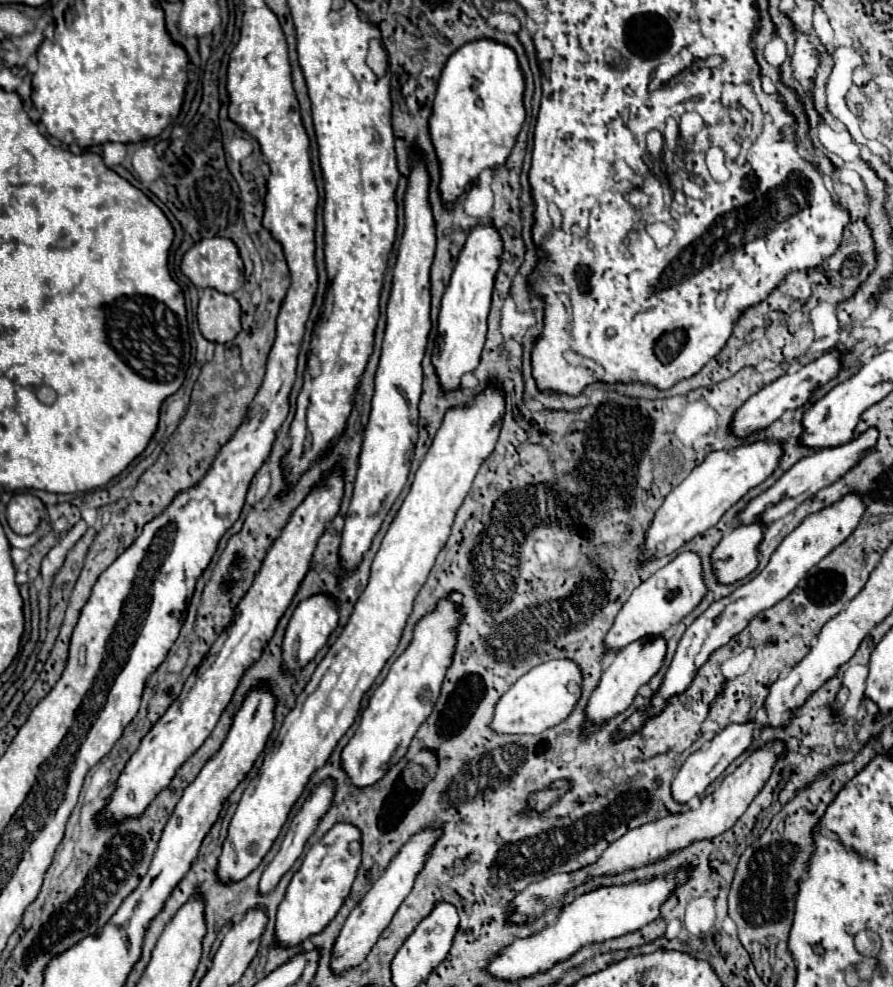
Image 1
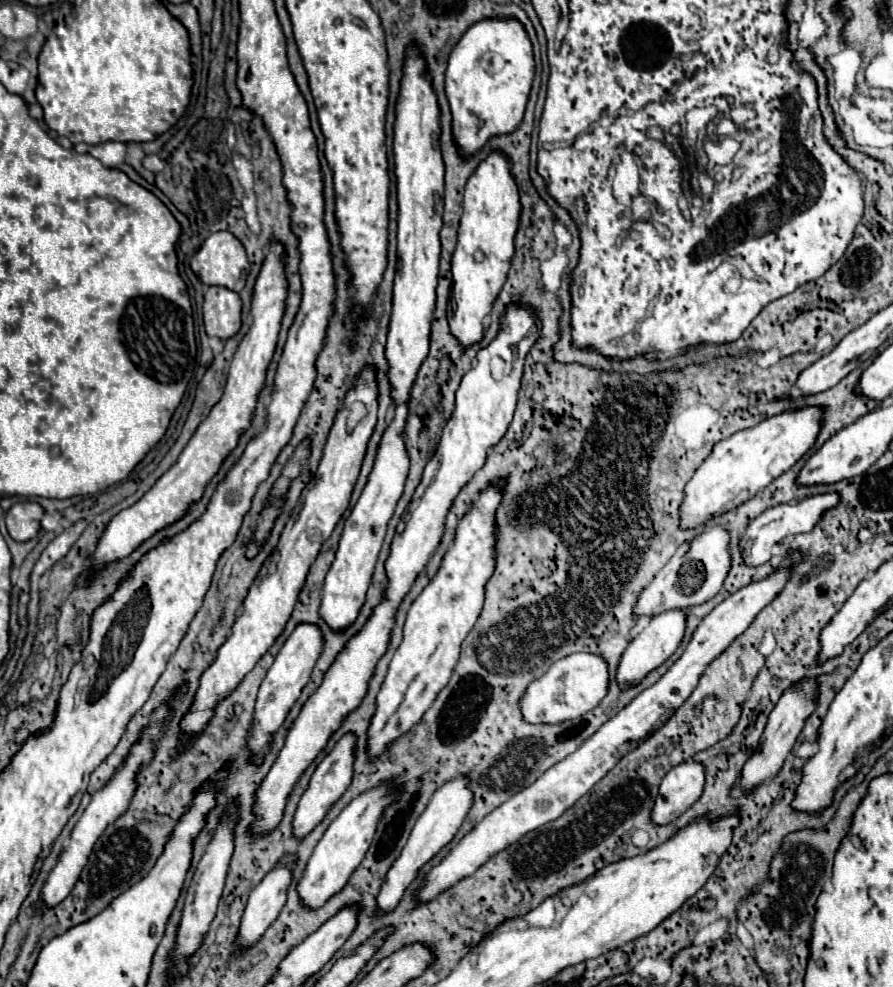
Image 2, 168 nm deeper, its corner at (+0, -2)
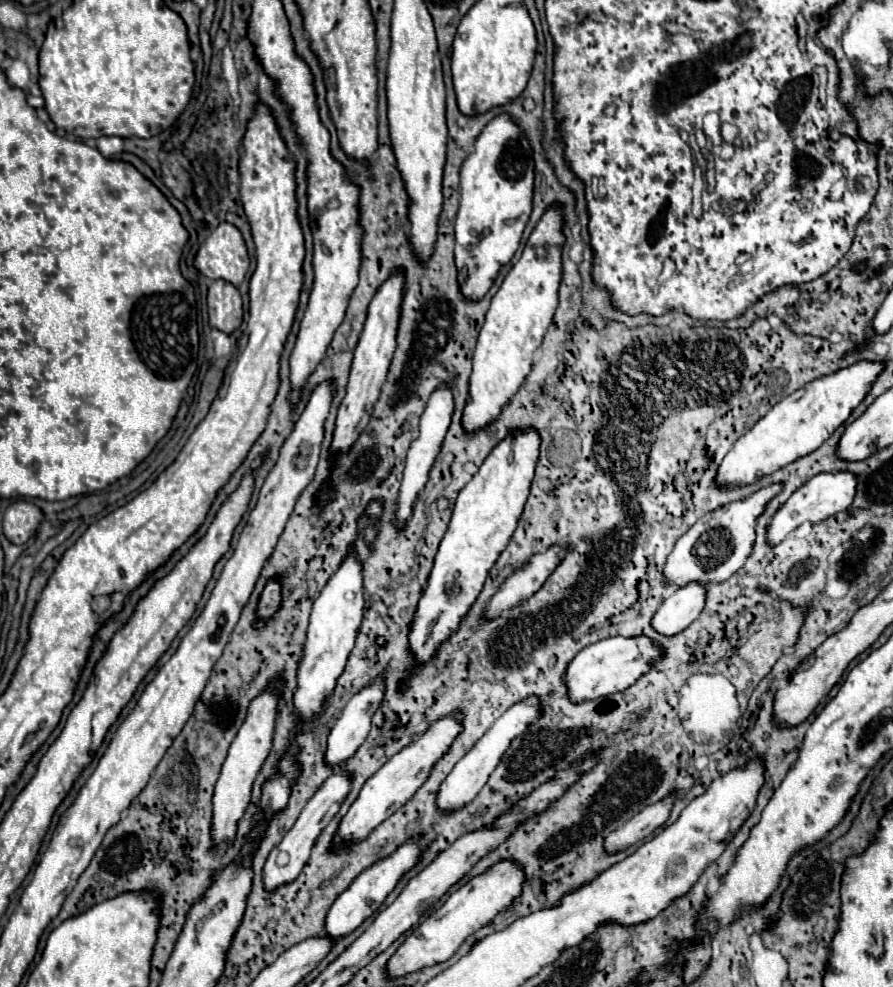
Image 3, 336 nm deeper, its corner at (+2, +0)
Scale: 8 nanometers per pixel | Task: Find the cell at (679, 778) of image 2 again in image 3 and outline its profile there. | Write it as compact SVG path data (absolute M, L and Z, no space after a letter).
M668 794L660 802L646 806L642 812L638 812L622 828L618 828L614 834L610 834L606 838L606 844L604 844L606 850L608 852L624 850L626 846L636 844L638 840L644 840L646 836L650 836L656 828L660 828L668 820L668 814L674 806L674 800L676 800L674 794Z

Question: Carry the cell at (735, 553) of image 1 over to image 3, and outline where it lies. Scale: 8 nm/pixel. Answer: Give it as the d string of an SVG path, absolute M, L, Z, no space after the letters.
M836 472L836 474L818 474L804 486L800 486L772 516L770 524L766 526L766 544L776 546L780 544L792 530L796 530L800 524L810 522L818 524L842 510L846 510L852 504L852 498L856 494L856 478L850 472Z

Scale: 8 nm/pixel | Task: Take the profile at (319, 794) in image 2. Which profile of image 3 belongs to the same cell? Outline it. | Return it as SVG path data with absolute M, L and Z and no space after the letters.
M378 680L350 698L328 736L328 748L324 758L326 766L340 766L344 760L356 754L356 750L370 732L370 718L380 706L382 692L384 686L382 680Z

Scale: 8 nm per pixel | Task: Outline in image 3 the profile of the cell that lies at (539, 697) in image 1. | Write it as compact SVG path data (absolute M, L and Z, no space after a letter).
M616 636L616 638L606 638L596 644L590 644L572 658L572 662L566 666L562 674L562 680L568 688L568 700L572 704L580 704L586 700L622 692L628 686L632 686L642 674L646 674L650 662L658 656L662 656L662 650L654 646L646 636L640 638Z

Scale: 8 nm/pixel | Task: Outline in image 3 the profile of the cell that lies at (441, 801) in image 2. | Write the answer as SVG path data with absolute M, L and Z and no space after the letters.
M528 698L526 702L514 704L508 712L504 712L494 722L494 726L474 744L474 748L452 768L452 772L446 776L446 780L440 784L440 790L436 794L436 808L446 814L446 812L454 812L454 810L460 810L466 804L470 804L476 798L476 794L482 790L482 786L486 784L488 776L500 762L502 754L508 750L512 738L518 736L518 732L524 732L528 728L528 724L532 724L538 718L538 714L540 714L540 708L536 704L536 698Z

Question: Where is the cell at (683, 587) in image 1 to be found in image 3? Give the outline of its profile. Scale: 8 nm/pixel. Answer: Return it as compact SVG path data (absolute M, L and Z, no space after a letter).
M772 484L766 486L762 490L758 490L756 494L752 494L746 500L738 500L732 504L726 504L718 510L714 510L714 514L706 514L702 516L674 546L672 554L666 560L664 566L664 584L666 586L688 586L690 582L696 582L700 586L706 584L718 584L728 580L738 568L742 568L742 564L746 562L746 558L752 552L752 542L754 542L754 524L756 518L762 514L766 502L776 496L780 492L780 484Z

